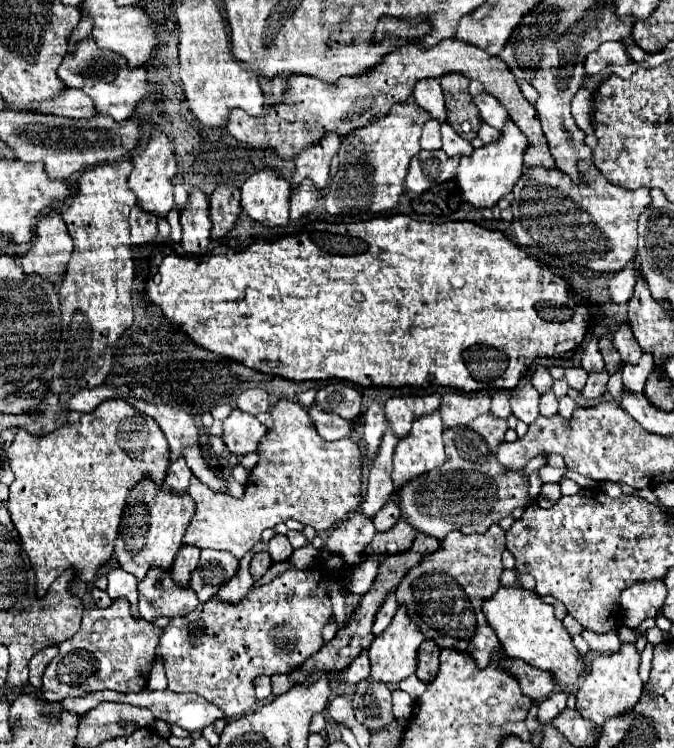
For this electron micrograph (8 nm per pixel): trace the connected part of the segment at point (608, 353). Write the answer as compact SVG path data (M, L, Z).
M601 338L601 340L599 340L599 350L601 350L601 354L603 354L605 368L609 370L609 374L613 374L613 372L619 368L619 362L621 362L617 348L611 344L609 338Z

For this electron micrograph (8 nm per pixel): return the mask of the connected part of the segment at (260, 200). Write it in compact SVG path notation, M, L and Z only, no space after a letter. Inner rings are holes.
M261 168L251 174L241 188L243 212L265 226L289 222L291 182L273 168Z

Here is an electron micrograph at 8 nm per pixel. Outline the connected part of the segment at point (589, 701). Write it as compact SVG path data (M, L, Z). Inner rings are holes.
M621 642L621 650L613 654L599 654L593 662L591 668L585 672L583 682L579 682L577 690L577 710L593 720L595 732L601 732L601 724L625 710L631 710L633 704L639 700L643 692L643 682L639 678L639 662L641 662L641 652L635 648L631 642Z

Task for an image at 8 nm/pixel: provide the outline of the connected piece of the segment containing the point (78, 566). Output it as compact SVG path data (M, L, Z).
M121 398L105 400L93 412L83 414L77 424L61 426L51 434L35 436L27 430L17 430L13 444L5 452L15 474L9 486L9 514L37 574L37 596L43 596L51 582L67 568L75 568L83 582L93 582L99 566L113 554L127 490L143 476L161 484L169 466L169 444L159 424L149 416L141 416L135 406Z

